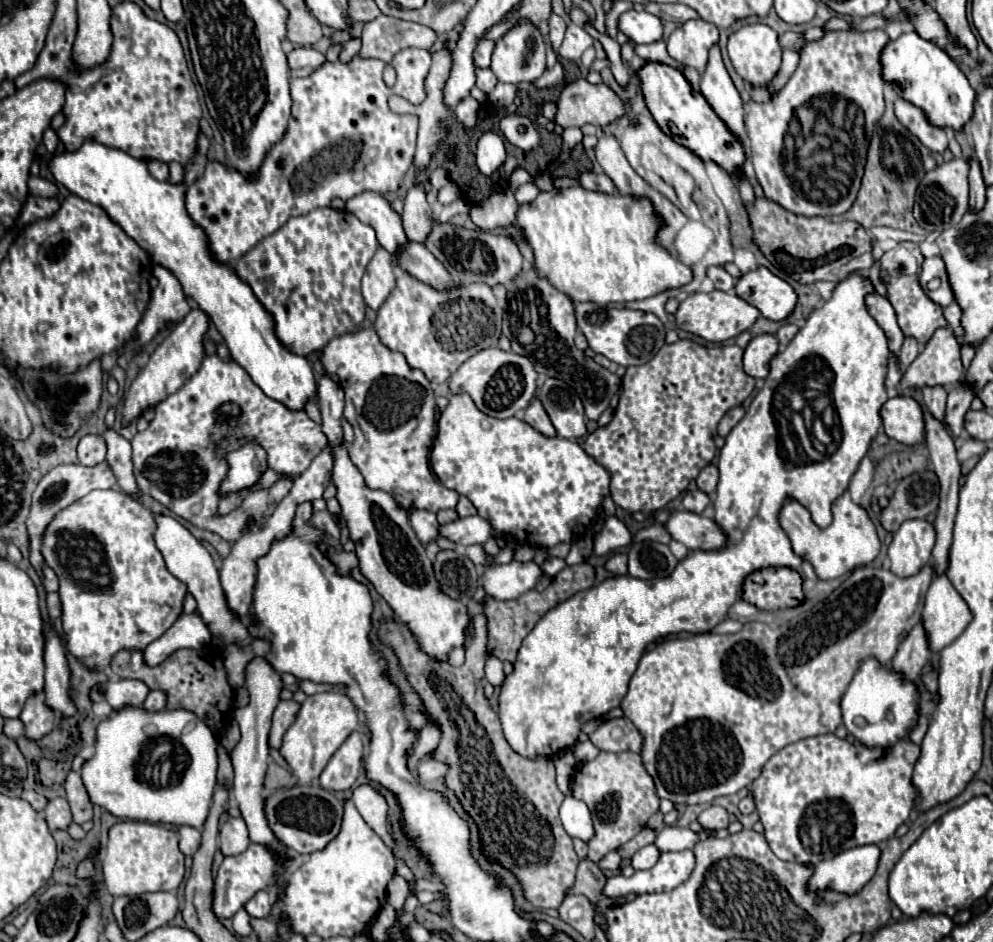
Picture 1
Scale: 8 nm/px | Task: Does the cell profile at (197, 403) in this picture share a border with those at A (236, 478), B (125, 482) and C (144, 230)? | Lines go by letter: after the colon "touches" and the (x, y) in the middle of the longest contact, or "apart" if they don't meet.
A: touches (234, 451)
B: touches (132, 466)
C: touches (261, 388)

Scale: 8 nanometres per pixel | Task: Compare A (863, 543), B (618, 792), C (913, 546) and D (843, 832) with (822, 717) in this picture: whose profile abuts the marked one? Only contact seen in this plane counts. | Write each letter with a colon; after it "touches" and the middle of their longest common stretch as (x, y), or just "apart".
A: touches (858, 567)
B: touches (650, 776)
C: touches (904, 576)
D: touches (784, 747)

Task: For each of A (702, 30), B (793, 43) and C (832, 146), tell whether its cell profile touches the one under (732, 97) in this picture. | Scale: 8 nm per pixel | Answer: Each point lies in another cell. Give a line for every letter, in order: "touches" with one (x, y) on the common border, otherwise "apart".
A: touches (708, 57)
B: apart
C: touches (744, 124)

